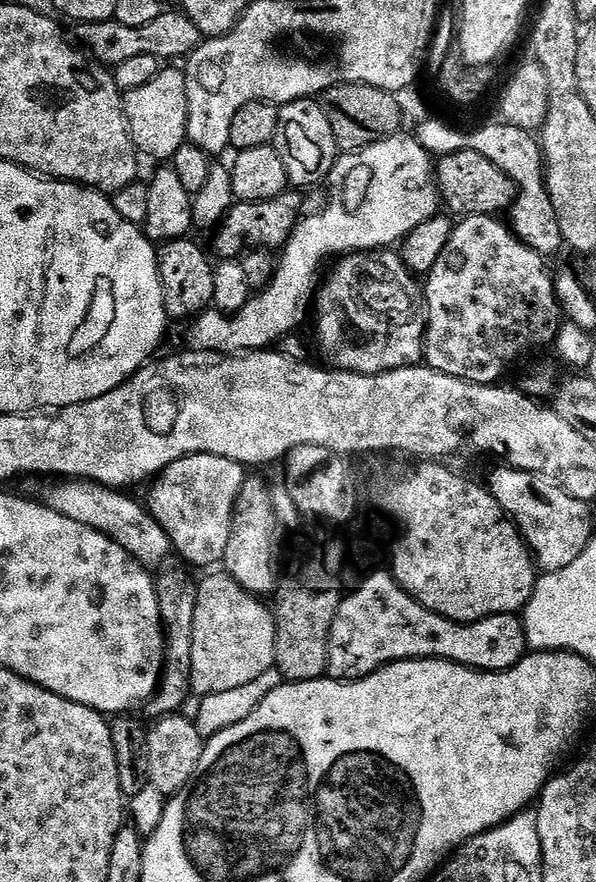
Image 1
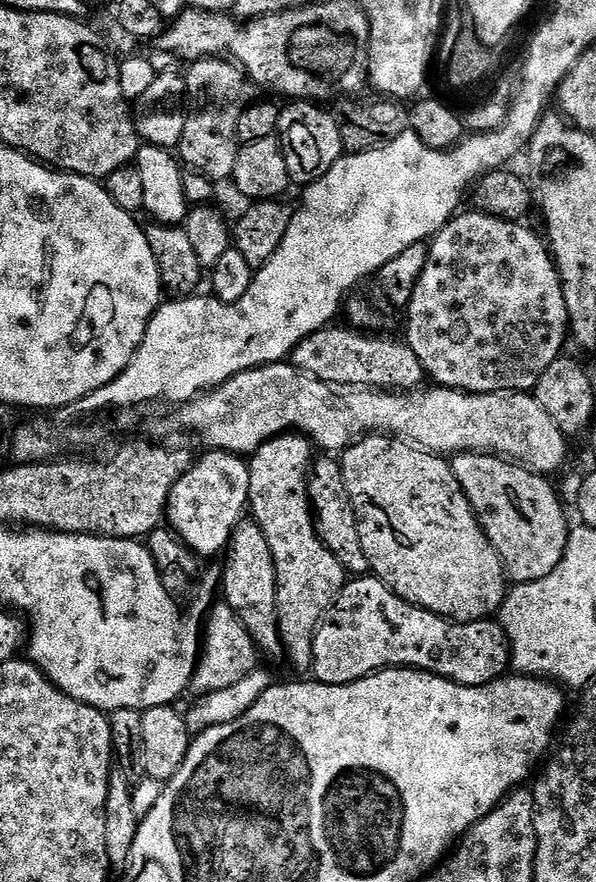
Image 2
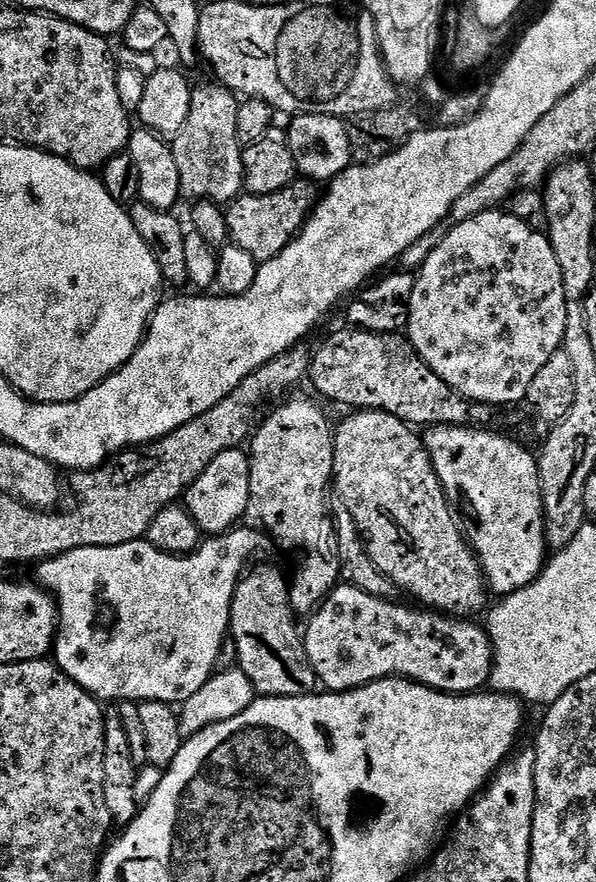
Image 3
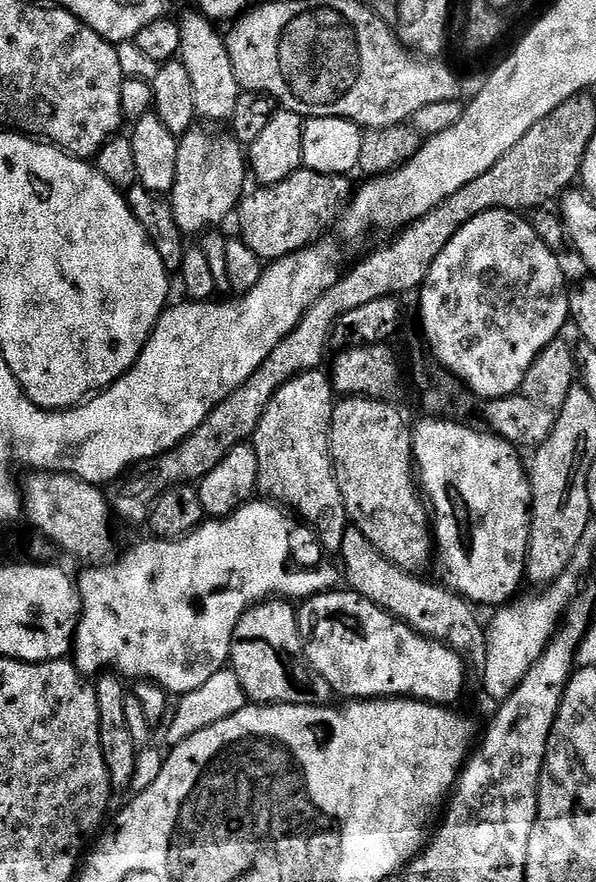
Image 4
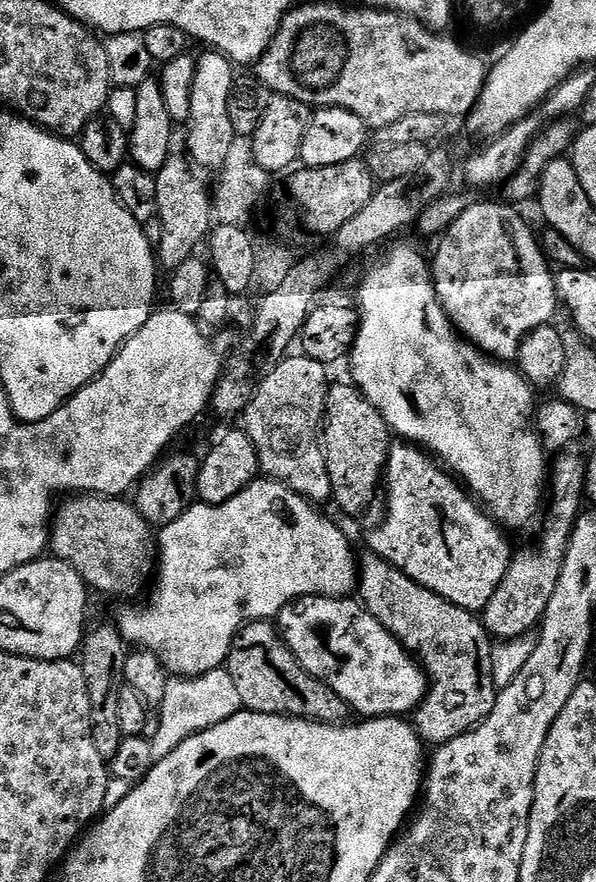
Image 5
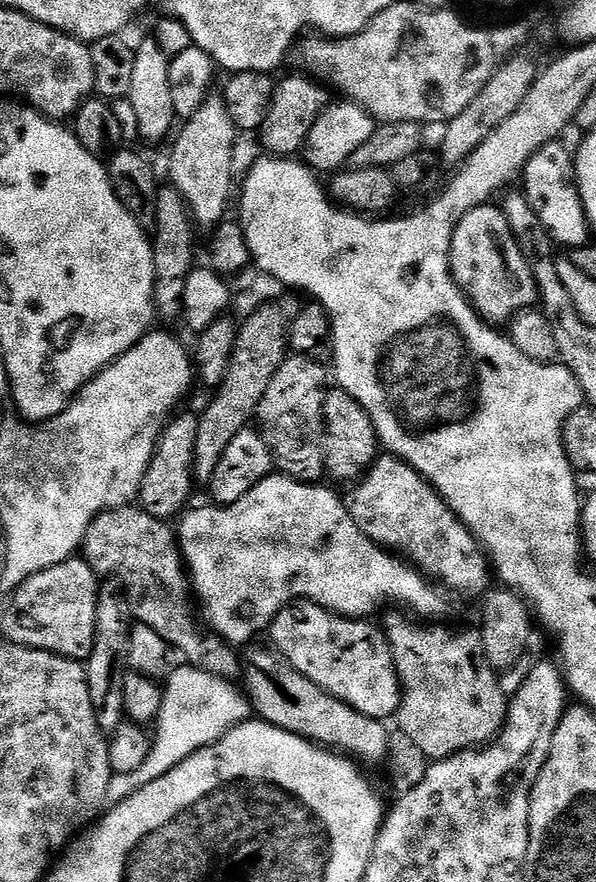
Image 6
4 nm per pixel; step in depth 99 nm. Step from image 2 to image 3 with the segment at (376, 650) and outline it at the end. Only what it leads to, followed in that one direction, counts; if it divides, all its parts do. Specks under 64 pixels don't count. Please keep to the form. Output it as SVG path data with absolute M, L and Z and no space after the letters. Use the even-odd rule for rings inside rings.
M341 583L312 613L307 621L308 629L303 629L302 637L317 681L327 691L349 692L364 684L373 684L376 680L403 678L424 684L434 692L467 694L481 691L491 681L492 640L481 625L479 628L472 624L476 622L464 618L449 618L432 610L403 608L400 604L392 603L391 599L383 600Z

